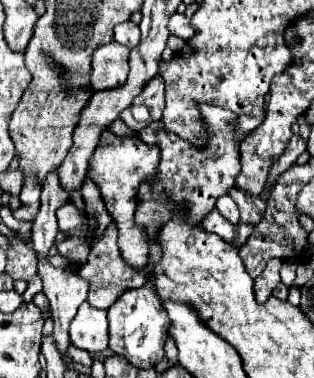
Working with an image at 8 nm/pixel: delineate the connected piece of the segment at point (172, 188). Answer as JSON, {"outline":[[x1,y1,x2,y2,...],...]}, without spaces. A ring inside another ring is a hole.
{"outline":[[201,106,201,112,211,132,211,140,205,148,193,148,179,136,167,132,161,122,151,122,145,130,139,132,139,138,145,144,161,146,159,178,153,184,143,184,143,202,135,212,135,222,147,226,153,232,171,218,171,200,187,200,187,206,191,206,189,222,201,222,215,208,217,198,227,194,235,186,235,178,241,170,239,148,233,140,233,122,237,116,231,110,223,110,217,106]]}

